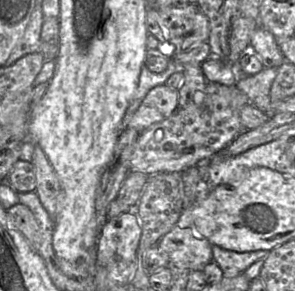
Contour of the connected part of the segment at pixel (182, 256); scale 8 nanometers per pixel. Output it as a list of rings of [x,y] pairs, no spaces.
[[[175,226],[158,241],[169,257],[169,266],[202,271],[213,261],[212,244],[190,227]]]

